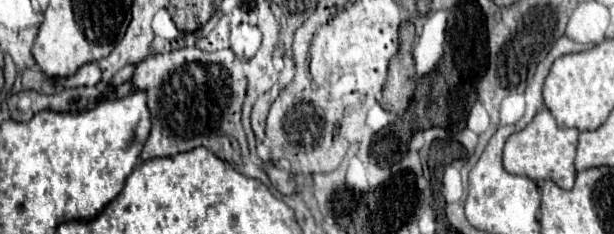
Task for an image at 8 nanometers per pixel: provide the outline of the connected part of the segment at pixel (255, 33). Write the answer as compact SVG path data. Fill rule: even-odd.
M246 23L234 27L230 33L230 47L234 55L242 61L250 61L256 55L256 51L260 49L260 41L262 41L262 35L258 27L252 27Z

